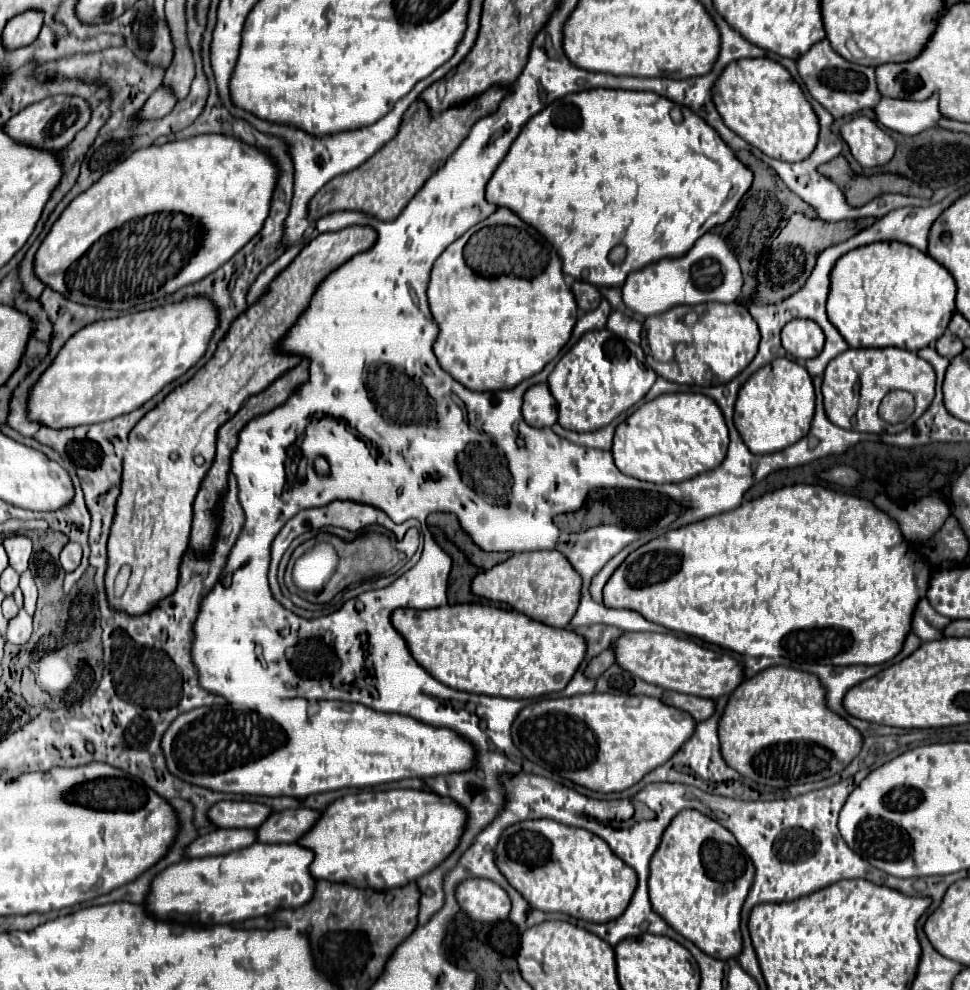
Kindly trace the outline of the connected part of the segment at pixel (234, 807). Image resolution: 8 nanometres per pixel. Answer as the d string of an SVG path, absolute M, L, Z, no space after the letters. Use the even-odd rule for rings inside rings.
M228 800L218 802L208 810L210 820L218 828L258 828L270 818L272 808L258 802Z

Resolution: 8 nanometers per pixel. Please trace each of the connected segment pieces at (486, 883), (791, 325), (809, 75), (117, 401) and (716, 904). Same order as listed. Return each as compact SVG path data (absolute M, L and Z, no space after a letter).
M468 878L456 888L456 898L460 908L476 922L500 922L508 920L512 902L508 902L508 894L496 886L492 880L480 880L480 878Z
M792 320L782 330L782 346L798 360L816 358L824 348L824 332L812 320Z
M822 40L814 44L800 60L798 60L798 72L812 94L834 118L850 116L864 108L874 108L880 102L880 92L876 86L876 74L870 66L860 66L844 60L840 54L836 54L828 40Z
M188 298L188 302L174 302L156 306L150 310L126 314L112 320L98 320L76 332L60 350L52 366L40 376L34 390L30 392L30 418L52 428L68 428L82 424L96 424L112 420L140 408L144 402L154 398L166 384L186 374L208 350L212 334L218 326L216 310L204 302L204 298Z
M684 810L680 812L670 826L666 828L660 848L652 856L650 862L650 902L652 908L684 938L688 938L692 944L696 944L702 952L712 954L712 958L718 960L730 960L740 954L742 946L742 934L740 934L740 912L742 904L750 892L750 886L754 882L754 864L746 856L744 848L738 846L732 832L728 832L722 824L712 820L710 816L696 812L696 810Z

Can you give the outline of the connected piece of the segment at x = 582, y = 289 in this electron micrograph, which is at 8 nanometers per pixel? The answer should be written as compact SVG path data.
M574 282L572 284L572 292L576 296L576 302L578 302L578 308L582 312L590 312L590 310L596 310L596 306L600 304L602 300L602 294L596 286L588 284L588 282Z

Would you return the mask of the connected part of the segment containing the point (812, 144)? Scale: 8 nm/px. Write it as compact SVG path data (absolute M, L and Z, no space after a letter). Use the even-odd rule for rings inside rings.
M742 58L728 64L712 88L712 100L732 132L776 160L798 162L816 148L820 134L818 116L800 84L776 60Z

